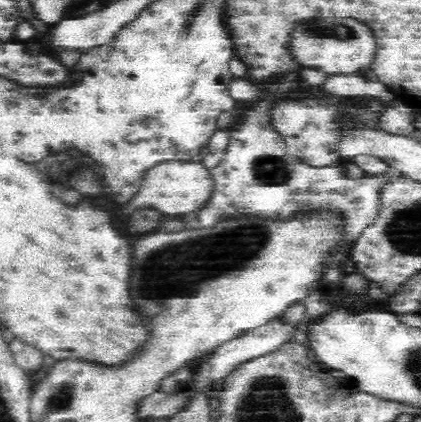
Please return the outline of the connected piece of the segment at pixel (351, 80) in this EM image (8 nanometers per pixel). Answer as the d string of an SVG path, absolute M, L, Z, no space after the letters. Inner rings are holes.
M357 73L356 75L336 75L328 76L324 91L331 97L344 97L352 99L350 96L384 96L384 92L388 88L384 88L385 84L380 80L374 82L368 80Z

